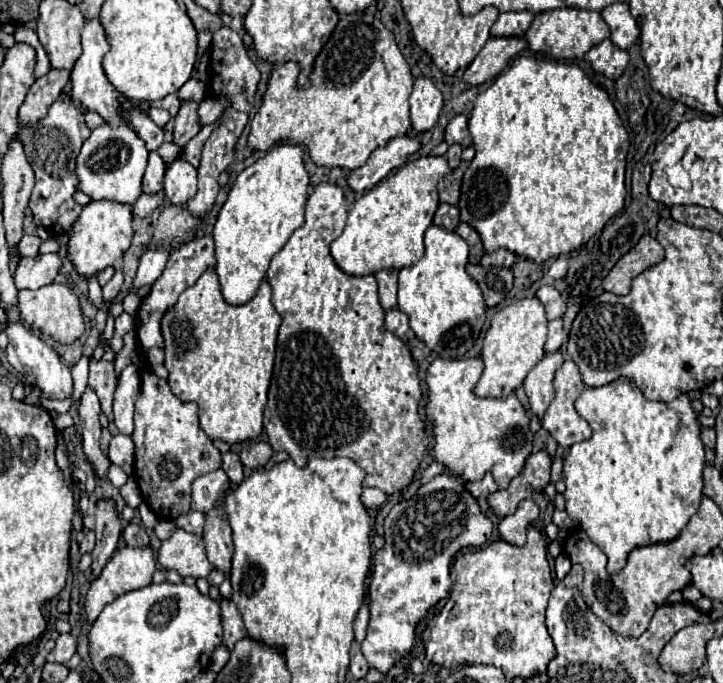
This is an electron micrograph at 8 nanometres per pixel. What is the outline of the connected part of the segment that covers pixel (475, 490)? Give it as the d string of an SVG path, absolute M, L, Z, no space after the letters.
M487 472L487 474L485 474L481 480L477 480L477 482L467 482L465 486L467 486L467 490L477 498L477 502L479 502L479 506L481 506L483 512L489 510L489 506L487 506L487 496L499 490L499 486L497 486L497 482L495 482L495 478L493 478L491 472Z

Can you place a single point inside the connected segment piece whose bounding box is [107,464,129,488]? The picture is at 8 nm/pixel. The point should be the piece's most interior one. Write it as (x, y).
(117, 477)

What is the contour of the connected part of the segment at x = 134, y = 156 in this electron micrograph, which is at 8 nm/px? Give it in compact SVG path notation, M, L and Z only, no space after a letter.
M123 120L119 126L111 126L105 122L91 132L77 156L79 190L93 200L115 200L121 204L133 204L143 192L141 178L147 168L147 156L149 152L145 148L145 142L135 134L129 120Z

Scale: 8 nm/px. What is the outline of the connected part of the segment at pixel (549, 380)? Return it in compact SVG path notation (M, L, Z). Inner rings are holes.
M553 352L553 354L545 354L543 360L527 374L525 378L525 392L529 396L529 404L531 404L531 412L535 416L543 416L547 406L551 404L551 400L555 398L555 390L553 390L553 376L555 370L565 362L565 356L561 352Z

